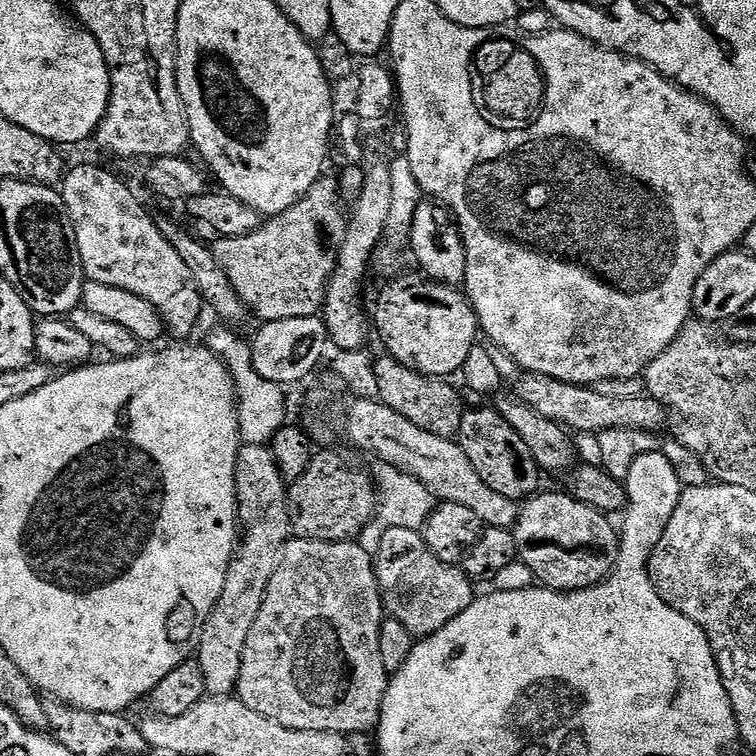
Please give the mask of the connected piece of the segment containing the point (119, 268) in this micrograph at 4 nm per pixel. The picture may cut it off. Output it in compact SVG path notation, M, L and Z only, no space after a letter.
M92 164L70 167L62 176L63 211L85 277L105 286L129 291L156 308L167 335L188 338L200 320L202 301L186 262L162 238L156 220L148 217L140 200L115 176Z

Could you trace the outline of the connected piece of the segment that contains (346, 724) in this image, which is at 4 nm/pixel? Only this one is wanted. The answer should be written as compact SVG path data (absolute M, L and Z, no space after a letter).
M288 539L280 547L280 554L276 557L276 569L270 578L270 586L266 586L262 610L258 610L258 616L254 618L254 624L250 626L250 632L246 634L235 695L251 710L257 711L265 718L273 719L274 722L278 722L279 726L289 727L290 730L332 731L341 734L371 733L380 721L380 707L390 679L389 672L382 666L382 650L378 650L378 634L385 618L384 603L380 601L380 591L376 581L374 556L369 549L367 552L356 540L326 542L325 540Z

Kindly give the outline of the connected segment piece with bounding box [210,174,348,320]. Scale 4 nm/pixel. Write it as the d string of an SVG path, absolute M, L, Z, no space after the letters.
M321 175L310 190L285 212L265 219L258 230L245 236L222 236L211 241L210 247L218 266L226 270L230 286L242 298L245 309L260 320L308 320L321 315L328 294L328 282L336 269L336 259L348 225L346 208L340 205L341 187L337 177Z

